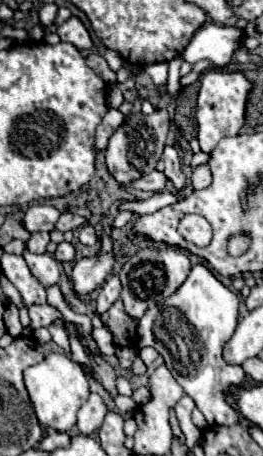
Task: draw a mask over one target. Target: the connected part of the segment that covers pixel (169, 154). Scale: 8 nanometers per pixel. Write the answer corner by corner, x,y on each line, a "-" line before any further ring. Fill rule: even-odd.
167,145
163,151
163,161
165,161
165,175
169,181
175,183
175,187
181,191
183,185
185,185
185,177
181,173
181,159
179,159
179,153
173,145

